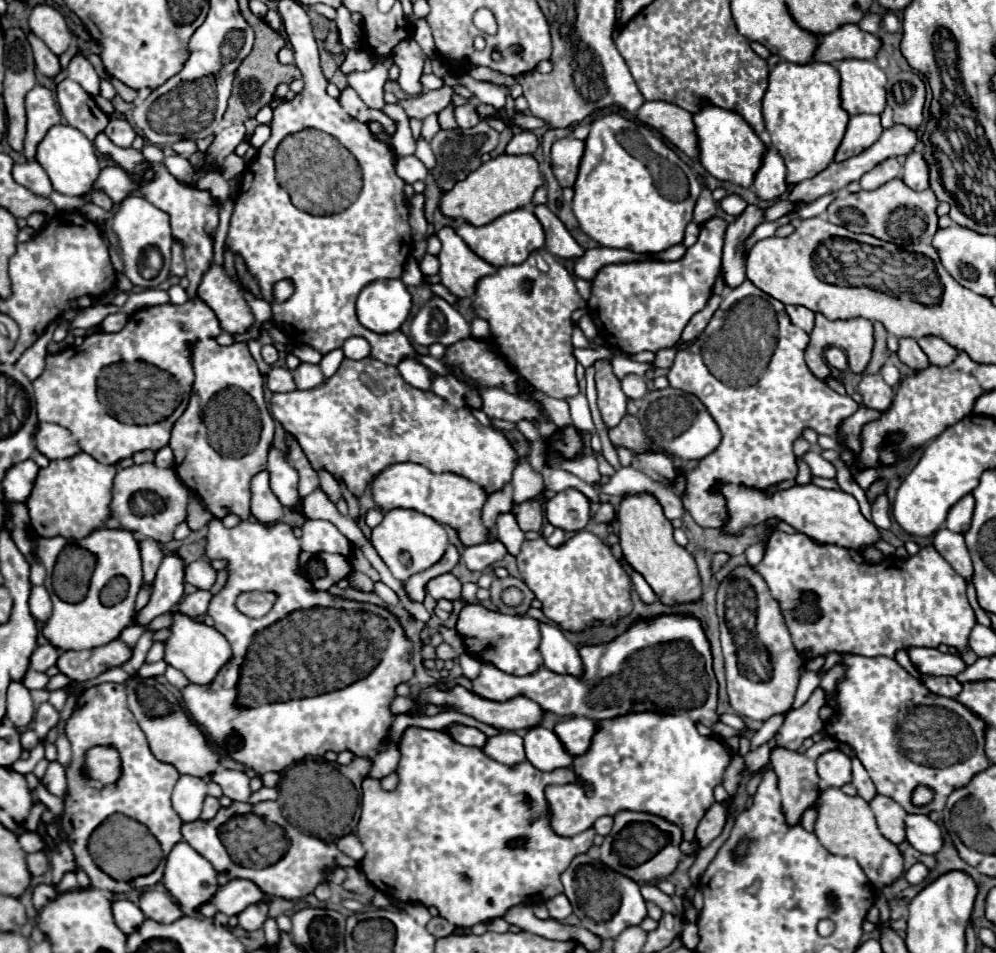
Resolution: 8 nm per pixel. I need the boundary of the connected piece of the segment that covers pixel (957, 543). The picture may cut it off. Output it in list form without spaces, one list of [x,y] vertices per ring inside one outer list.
[[[941,528],[933,538],[933,546],[955,568],[957,574],[971,580],[973,564],[971,564],[971,558],[969,558],[969,552],[967,552],[967,546],[965,546],[965,540],[961,534]]]

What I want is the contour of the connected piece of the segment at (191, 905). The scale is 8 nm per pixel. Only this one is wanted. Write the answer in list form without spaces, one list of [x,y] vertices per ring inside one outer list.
[[[179,842],[169,852],[163,884],[185,910],[197,910],[219,888],[215,868],[187,842]]]

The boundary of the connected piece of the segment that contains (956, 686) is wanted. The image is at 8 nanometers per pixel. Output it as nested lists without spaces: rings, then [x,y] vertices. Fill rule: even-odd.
[[[921,674],[921,680],[933,694],[939,694],[939,696],[955,698],[961,692],[961,684],[953,676],[935,676],[935,678],[931,678],[931,674]]]

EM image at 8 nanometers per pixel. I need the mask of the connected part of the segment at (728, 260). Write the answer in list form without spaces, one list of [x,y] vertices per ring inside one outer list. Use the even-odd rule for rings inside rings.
[[[749,204],[743,214],[735,218],[727,226],[725,232],[725,246],[723,246],[723,262],[721,262],[721,274],[727,288],[735,288],[745,280],[745,240],[751,236],[751,232],[765,220],[763,208]]]

